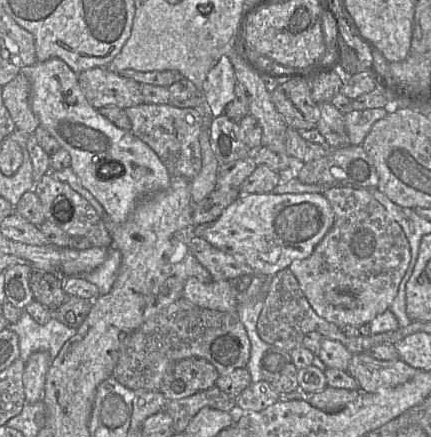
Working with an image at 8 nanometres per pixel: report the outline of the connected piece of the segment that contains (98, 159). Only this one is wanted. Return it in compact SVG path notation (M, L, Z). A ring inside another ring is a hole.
M64 61L36 62L20 73L31 81L30 105L40 125L69 152L70 167L114 223L125 222L143 196L168 188L171 176L156 152L131 130L117 127L95 109L79 86L78 74Z

